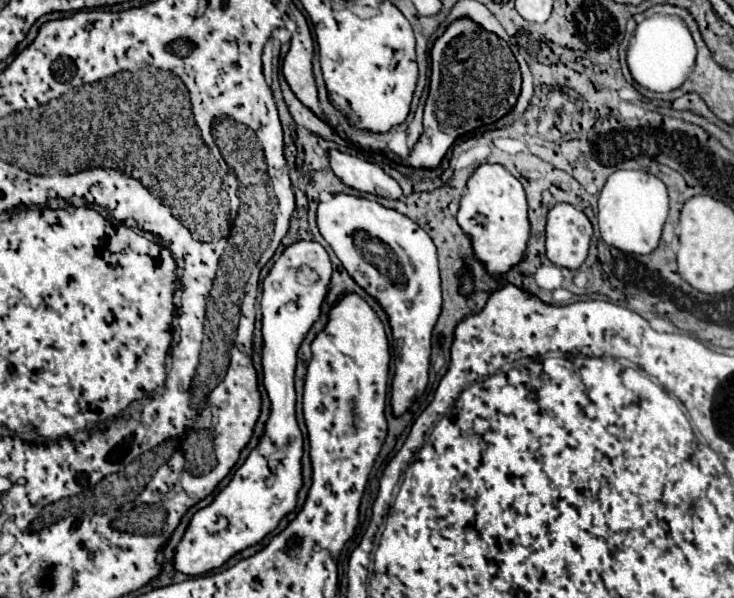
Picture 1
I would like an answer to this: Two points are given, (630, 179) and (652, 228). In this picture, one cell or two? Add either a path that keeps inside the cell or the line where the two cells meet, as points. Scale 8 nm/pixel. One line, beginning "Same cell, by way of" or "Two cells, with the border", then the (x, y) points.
Same cell, by way of (635, 204)

